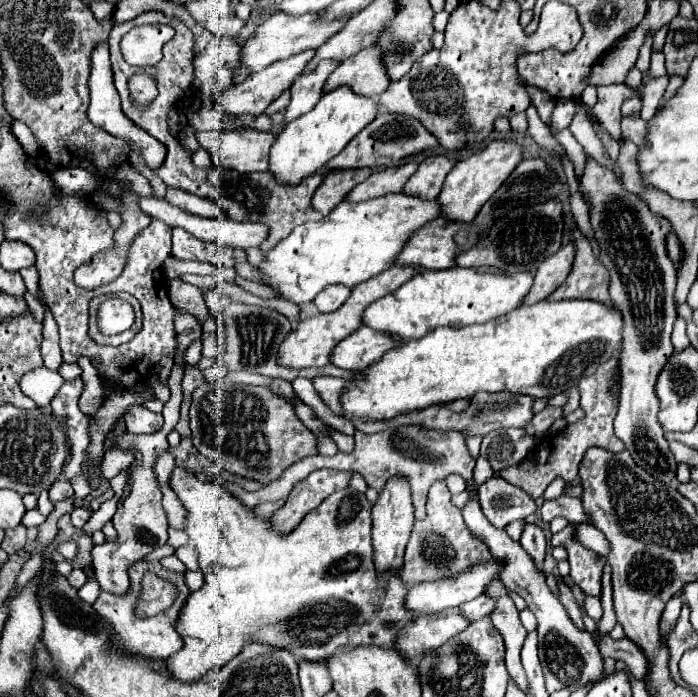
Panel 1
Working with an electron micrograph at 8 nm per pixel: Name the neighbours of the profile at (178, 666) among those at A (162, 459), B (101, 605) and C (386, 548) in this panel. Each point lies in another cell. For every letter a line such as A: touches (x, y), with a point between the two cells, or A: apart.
A: touches (169, 476)
B: touches (177, 628)
C: touches (373, 548)

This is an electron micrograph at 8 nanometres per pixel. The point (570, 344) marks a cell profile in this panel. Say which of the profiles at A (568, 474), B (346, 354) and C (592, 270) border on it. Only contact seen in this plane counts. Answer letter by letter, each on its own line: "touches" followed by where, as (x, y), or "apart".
A: touches (596, 369)
B: touches (383, 356)
C: touches (579, 298)

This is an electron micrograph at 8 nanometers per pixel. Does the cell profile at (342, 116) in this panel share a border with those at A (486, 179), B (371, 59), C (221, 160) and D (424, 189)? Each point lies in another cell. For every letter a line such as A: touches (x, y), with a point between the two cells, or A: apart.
A: apart
B: touches (351, 89)
C: touches (269, 152)
D: apart

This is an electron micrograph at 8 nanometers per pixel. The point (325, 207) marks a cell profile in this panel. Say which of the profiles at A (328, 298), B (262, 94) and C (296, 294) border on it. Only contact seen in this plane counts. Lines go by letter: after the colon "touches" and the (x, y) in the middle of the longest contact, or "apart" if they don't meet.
A: apart
B: apart
C: touches (333, 208)

